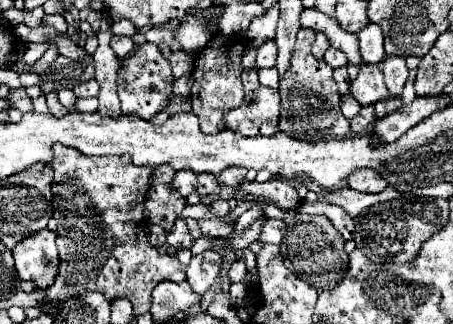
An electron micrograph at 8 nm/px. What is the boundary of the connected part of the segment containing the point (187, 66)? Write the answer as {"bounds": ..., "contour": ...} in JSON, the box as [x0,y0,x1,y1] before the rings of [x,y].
{"bounds":[169,51,195,77],"contour":[[[175,51],[175,53],[171,53],[169,63],[171,63],[171,69],[173,69],[173,77],[189,75],[193,71],[193,67],[195,67],[195,59],[187,51]]]}

